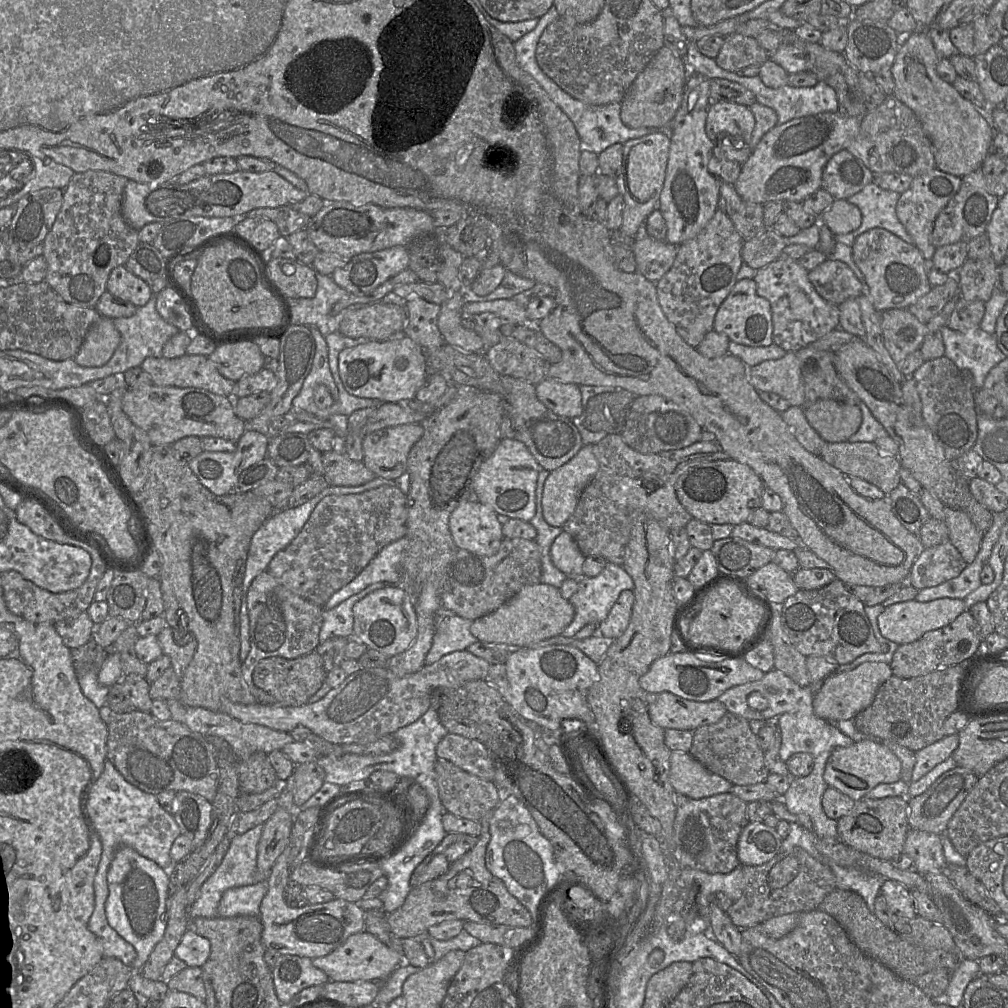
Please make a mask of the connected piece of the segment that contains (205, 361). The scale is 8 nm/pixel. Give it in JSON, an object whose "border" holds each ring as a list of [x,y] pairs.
{"border":[[[184,354],[173,359],[147,357],[141,368],[158,386],[194,387],[234,398],[236,382],[223,377],[208,356]]]}

